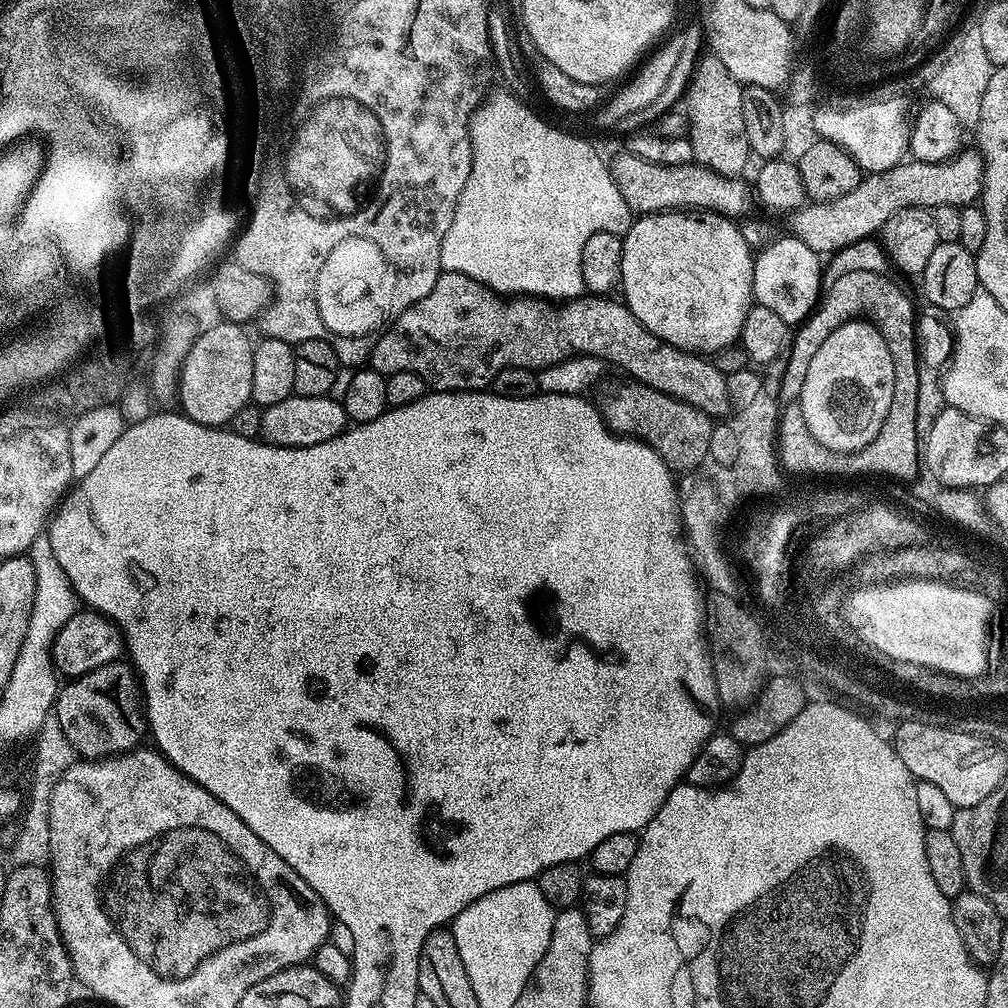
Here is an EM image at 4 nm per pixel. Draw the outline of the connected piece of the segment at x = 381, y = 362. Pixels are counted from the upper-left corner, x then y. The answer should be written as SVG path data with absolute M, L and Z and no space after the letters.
M444 272L426 298L417 304L407 305L404 313L397 316L395 322L384 331L380 341L370 350L370 366L384 376L413 372L426 381L429 389L438 392L478 392L492 385L496 375L510 366L548 370L573 354L585 354L598 356L605 362L613 360L618 367L625 368L632 375L629 377L635 383L645 384L656 392L686 402L713 418L728 418L734 412L727 375L718 371L711 359L678 346L670 346L670 342L662 342L662 338L658 338L658 334L650 334L650 330L646 330L646 326L634 318L628 305L619 299L584 299L578 298L563 306L532 300L510 302L506 306L497 293L491 292L477 280L457 272Z

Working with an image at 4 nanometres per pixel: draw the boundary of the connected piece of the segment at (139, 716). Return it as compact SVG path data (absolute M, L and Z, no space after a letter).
M113 662L106 666L98 666L98 670L90 670L90 674L75 677L56 693L54 711L61 723L62 734L69 742L77 757L88 762L102 761L126 752L141 743L140 735L146 732L146 716L142 711L142 693L138 687L138 677L131 667L124 662Z

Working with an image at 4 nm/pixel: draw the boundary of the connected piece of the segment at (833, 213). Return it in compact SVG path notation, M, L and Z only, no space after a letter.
M961 150L942 162L922 162L911 158L895 164L890 170L865 175L850 194L825 204L805 203L795 213L795 235L810 250L831 254L867 241L883 229L885 222L903 208L954 206L961 209L981 199L984 190L985 160L979 151Z

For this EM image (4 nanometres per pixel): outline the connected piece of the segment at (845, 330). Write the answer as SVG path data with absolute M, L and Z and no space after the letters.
M853 318L838 326L822 342L818 354L810 362L806 373L806 382L802 386L802 394L799 398L799 406L802 416L806 418L807 425L811 428L816 440L822 442L831 451L854 452L869 444L882 428L882 422L888 417L890 402L894 398L893 359L890 358L890 346L886 346L886 338L871 319Z

